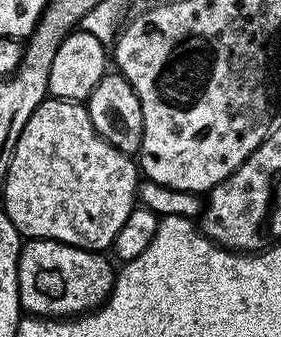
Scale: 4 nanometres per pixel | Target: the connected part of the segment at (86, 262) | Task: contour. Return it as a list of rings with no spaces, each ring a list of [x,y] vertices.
[[[30,239],[21,246],[18,254],[18,301],[27,314],[51,319],[69,319],[98,308],[114,285],[115,266],[105,261],[101,252],[65,245],[59,241]]]

